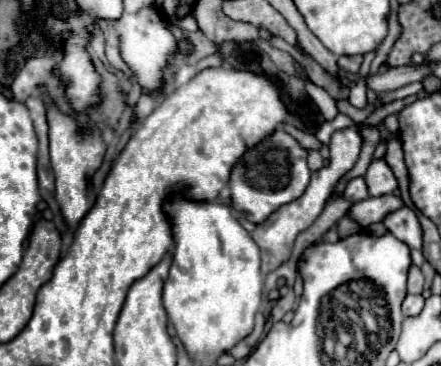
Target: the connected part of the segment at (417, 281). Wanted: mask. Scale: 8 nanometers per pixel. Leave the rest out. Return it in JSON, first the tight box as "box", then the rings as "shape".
{"box":[407,265,423,293],"shape":[[[411,265],[409,281],[407,281],[407,293],[421,293],[421,291],[423,291],[423,273],[417,265]]]}

